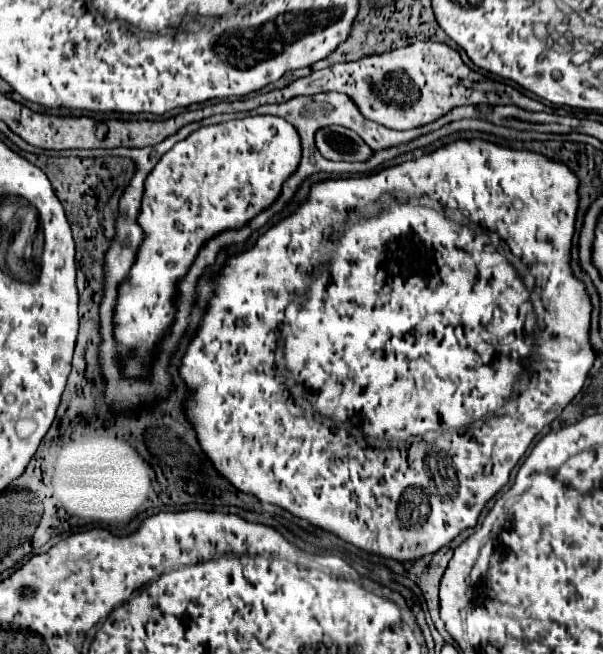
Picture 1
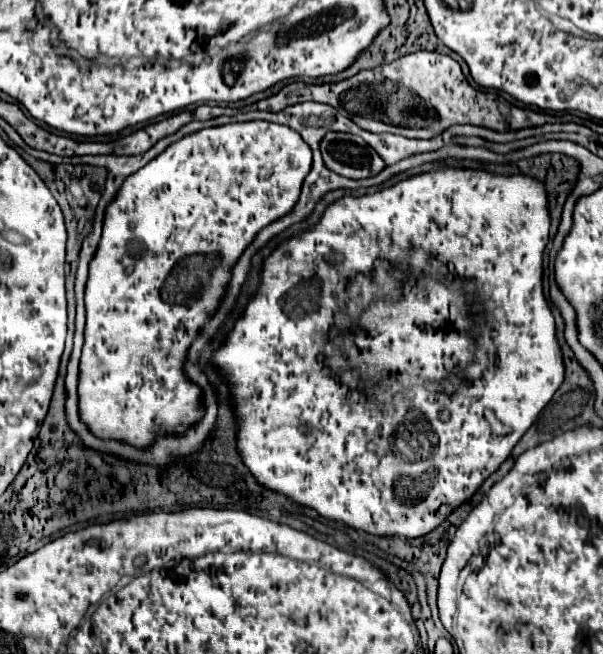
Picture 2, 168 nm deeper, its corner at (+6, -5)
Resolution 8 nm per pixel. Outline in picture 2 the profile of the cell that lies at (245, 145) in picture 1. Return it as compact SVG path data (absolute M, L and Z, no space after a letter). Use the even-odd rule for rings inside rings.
M254 120L254 122L236 122L236 124L204 128L200 132L188 134L182 140L170 144L160 156L150 160L144 168L140 168L136 174L130 174L122 182L114 200L106 206L102 238L98 242L94 258L90 260L90 268L88 268L90 274L88 274L86 292L84 292L86 328L84 328L84 346L82 346L80 372L78 372L78 414L80 414L80 420L88 426L88 430L96 438L120 440L134 448L150 448L156 442L156 438L166 436L166 434L182 436L190 426L202 420L206 412L204 402L202 402L202 390L192 380L188 380L188 376L184 374L184 362L188 356L188 348L192 346L202 326L216 314L220 302L224 300L226 290L228 290L228 278L232 278L232 268L236 266L246 246L254 242L254 238L258 236L262 228L276 222L278 218L282 218L296 206L300 198L302 182L310 174L310 168L312 168L312 150L300 138L298 132L282 124Z

